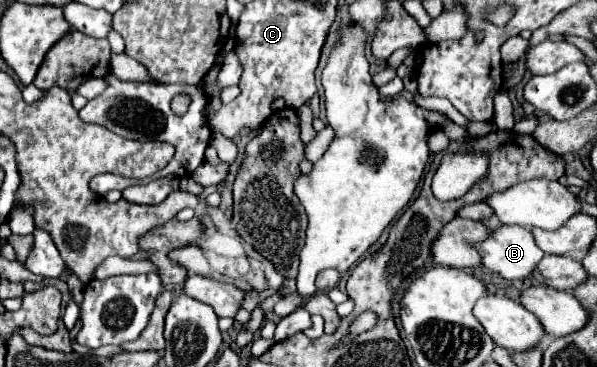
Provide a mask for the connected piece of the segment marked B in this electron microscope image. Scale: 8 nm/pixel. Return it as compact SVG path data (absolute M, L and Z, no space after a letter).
M499 226L485 242L477 246L485 268L507 280L529 278L543 258L533 234L521 226Z

